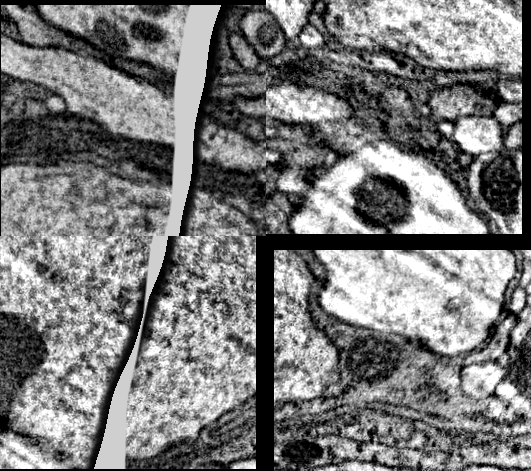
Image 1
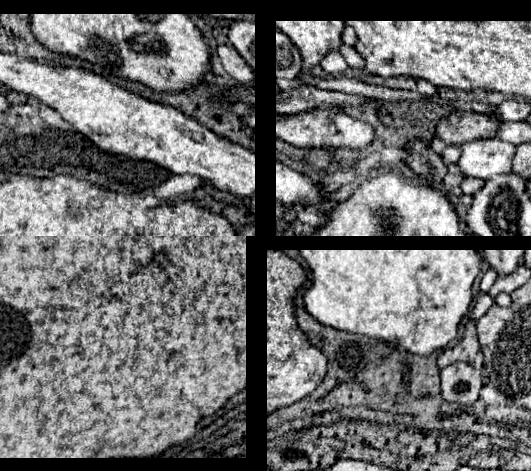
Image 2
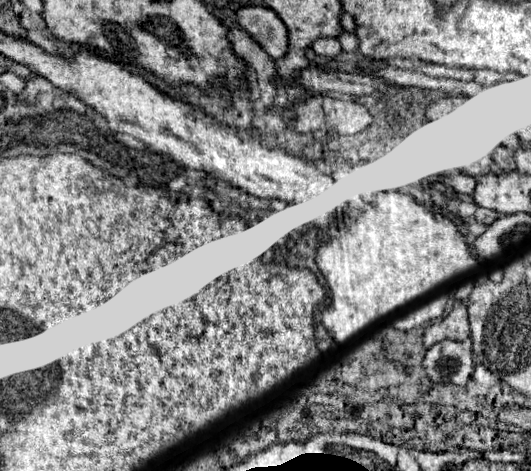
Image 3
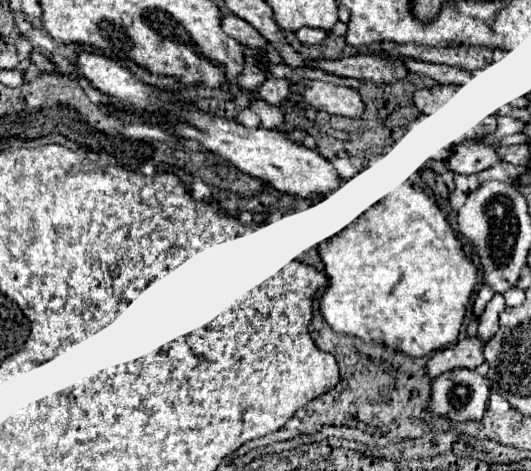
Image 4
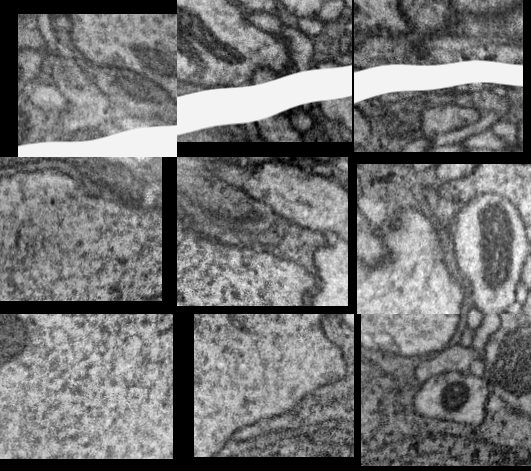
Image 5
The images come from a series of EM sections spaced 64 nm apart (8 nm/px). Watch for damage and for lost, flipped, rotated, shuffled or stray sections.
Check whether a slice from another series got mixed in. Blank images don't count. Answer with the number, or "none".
none

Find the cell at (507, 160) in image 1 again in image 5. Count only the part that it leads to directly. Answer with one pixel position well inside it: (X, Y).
(491, 245)

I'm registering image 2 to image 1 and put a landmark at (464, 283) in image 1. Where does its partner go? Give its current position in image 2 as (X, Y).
(432, 279)

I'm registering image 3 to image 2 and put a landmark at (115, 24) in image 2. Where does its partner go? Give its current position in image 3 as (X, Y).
(123, 4)

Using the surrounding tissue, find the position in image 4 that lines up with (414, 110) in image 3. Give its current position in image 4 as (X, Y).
(402, 95)

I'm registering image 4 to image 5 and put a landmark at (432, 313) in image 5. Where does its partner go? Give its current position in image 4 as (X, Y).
(436, 299)

